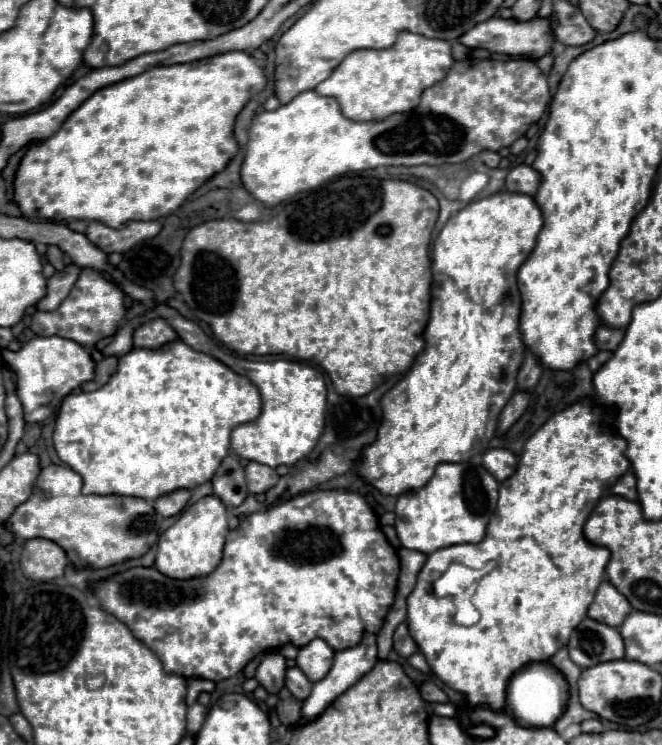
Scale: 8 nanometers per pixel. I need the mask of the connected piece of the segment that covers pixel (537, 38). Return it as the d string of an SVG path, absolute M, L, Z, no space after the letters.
M489 18L477 26L473 26L465 36L459 40L467 48L485 48L489 52L501 52L501 54L511 54L511 56L529 56L529 58L539 58L547 52L551 52L551 46L555 40L551 38L551 28L549 20L537 20L533 18L531 22L515 22L515 20L503 20L503 18Z

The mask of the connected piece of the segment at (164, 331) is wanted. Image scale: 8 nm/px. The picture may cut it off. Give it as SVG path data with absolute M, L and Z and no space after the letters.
M161 318L141 324L133 334L135 348L159 348L161 344L167 344L173 340L177 340L177 332L169 326L167 320L161 320Z

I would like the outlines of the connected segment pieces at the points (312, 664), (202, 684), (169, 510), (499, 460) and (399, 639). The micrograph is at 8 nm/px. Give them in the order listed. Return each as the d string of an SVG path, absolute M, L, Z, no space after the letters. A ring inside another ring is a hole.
M315 638L299 648L297 666L305 672L305 676L311 682L321 680L329 672L331 664L333 664L333 648L325 640Z
M189 680L189 688L187 688L187 706L195 704L197 696L201 692L211 692L215 688L215 684L211 680Z
M175 490L171 494L165 494L165 496L157 498L155 500L155 510L161 516L175 516L175 514L179 514L187 506L189 498L191 498L189 490Z
M493 448L483 454L483 466L495 476L497 482L503 482L517 470L517 458L505 448Z
M407 624L397 626L395 636L393 636L393 650L403 658L409 658L413 652L417 652L417 646L415 646L413 638L407 632Z

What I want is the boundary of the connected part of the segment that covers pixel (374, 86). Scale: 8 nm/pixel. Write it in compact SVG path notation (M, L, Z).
M401 32L391 48L351 52L315 92L333 96L349 120L385 120L385 116L397 112L411 112L421 100L421 92L443 80L453 64L451 44L445 40Z

